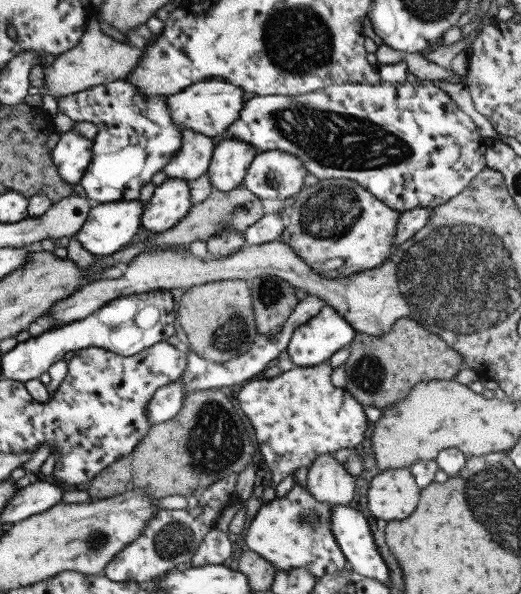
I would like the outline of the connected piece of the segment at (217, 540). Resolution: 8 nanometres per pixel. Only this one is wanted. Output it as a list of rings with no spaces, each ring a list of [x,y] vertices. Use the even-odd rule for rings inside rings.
[[[214,527],[201,541],[200,547],[192,556],[193,566],[222,564],[232,553],[233,537]]]

